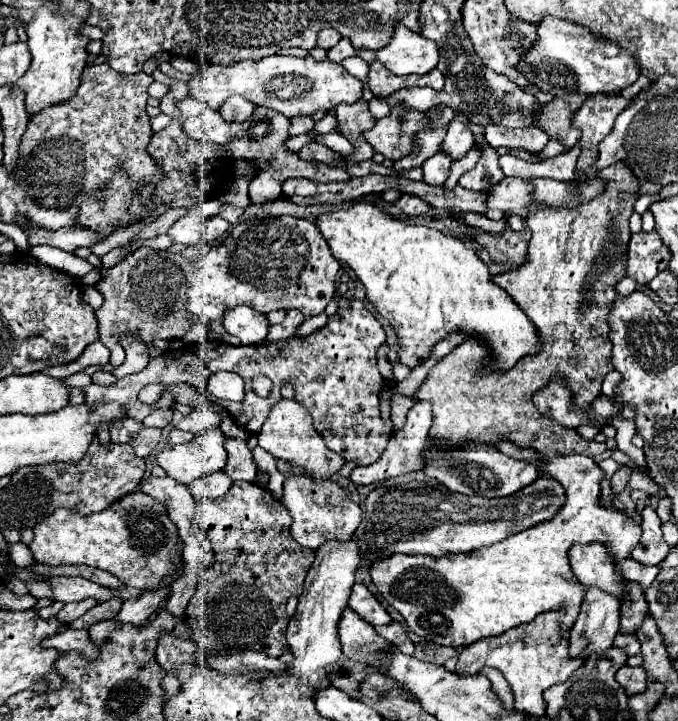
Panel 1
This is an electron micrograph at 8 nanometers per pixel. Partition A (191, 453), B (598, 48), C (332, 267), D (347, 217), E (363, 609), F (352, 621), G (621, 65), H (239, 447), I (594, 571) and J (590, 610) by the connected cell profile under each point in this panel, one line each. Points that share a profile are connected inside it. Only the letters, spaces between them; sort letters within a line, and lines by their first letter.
A
B G
C
D
E
F
H
I
J

